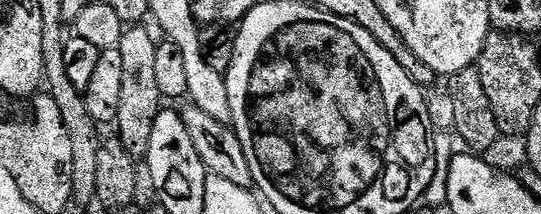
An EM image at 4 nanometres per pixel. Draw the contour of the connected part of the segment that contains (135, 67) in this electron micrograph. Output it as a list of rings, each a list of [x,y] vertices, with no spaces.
[[[142,25],[127,26],[123,30],[122,41],[117,46],[120,57],[124,60],[124,81],[120,92],[120,113],[116,120],[116,137],[136,161],[145,160],[148,141],[152,141],[152,125],[156,125],[158,112],[164,107],[162,94],[156,85],[158,43],[144,28]]]

